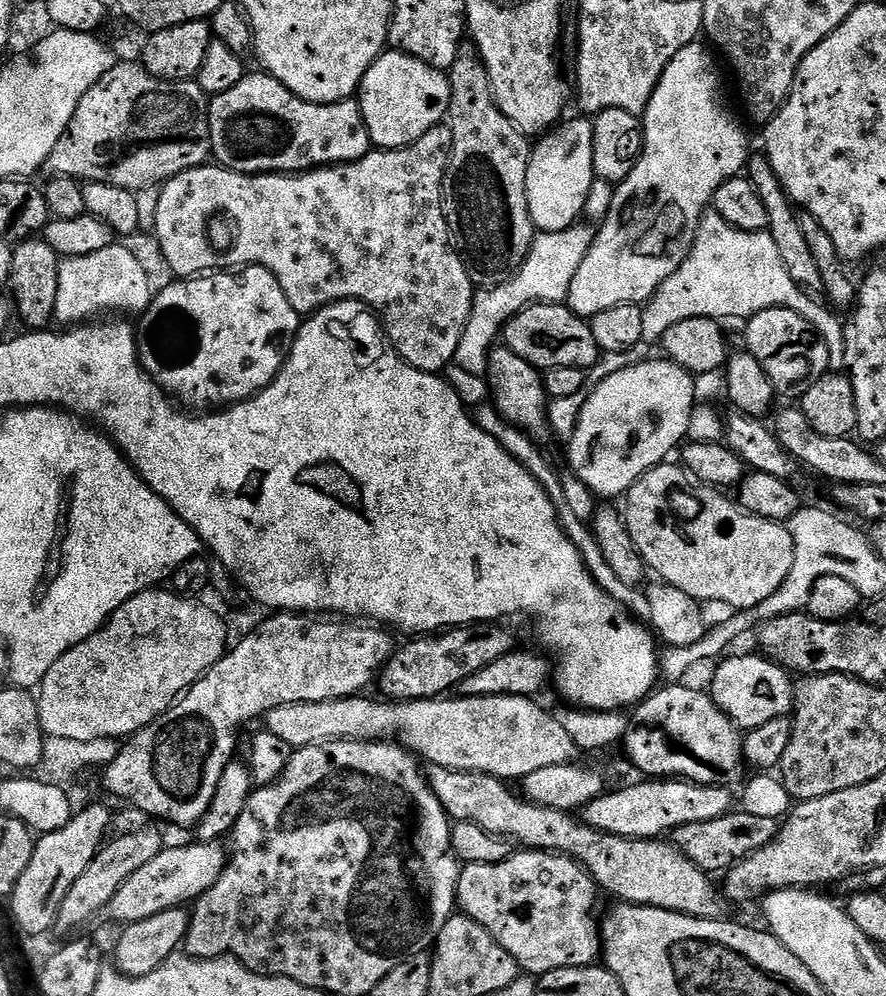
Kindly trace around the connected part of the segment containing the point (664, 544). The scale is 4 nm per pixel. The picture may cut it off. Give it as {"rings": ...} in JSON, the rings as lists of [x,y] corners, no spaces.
{"rings":[[[665,462],[659,464],[657,468],[650,469],[646,474],[642,474],[642,478],[638,478],[638,482],[634,482],[634,486],[626,494],[628,500],[628,509],[623,509],[622,515],[624,523],[628,525],[628,533],[634,542],[634,546],[640,552],[645,565],[649,569],[652,568],[657,572],[659,579],[665,584],[673,584],[678,590],[682,590],[693,600],[697,602],[726,602],[737,610],[745,608],[753,608],[758,606],[758,602],[766,602],[766,598],[770,598],[770,594],[774,594],[774,590],[778,590],[778,586],[782,586],[782,582],[786,582],[786,578],[790,574],[790,566],[794,566],[794,542],[792,541],[791,531],[784,524],[776,524],[772,520],[767,520],[761,516],[754,516],[750,512],[745,512],[739,503],[727,500],[723,491],[708,487],[707,484],[701,484],[700,481],[692,479],[679,463]]]}

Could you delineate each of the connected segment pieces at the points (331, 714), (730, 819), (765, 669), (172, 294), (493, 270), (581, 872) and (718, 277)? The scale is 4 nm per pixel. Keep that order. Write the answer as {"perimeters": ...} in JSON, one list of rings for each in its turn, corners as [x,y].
{"perimeters":[[[[462,696],[437,698],[435,700],[406,700],[403,702],[383,702],[349,698],[346,700],[323,700],[322,702],[302,702],[287,704],[270,710],[266,717],[267,731],[286,742],[292,749],[305,748],[315,744],[329,744],[335,740],[363,740],[365,742],[392,742],[407,748],[421,761],[429,760],[430,765],[452,772],[481,772],[497,776],[505,782],[520,782],[524,777],[542,770],[545,766],[571,764],[582,752],[581,745],[574,743],[570,734],[555,715],[536,705],[535,699],[526,696]]],[[[733,810],[728,815],[710,822],[696,822],[682,826],[671,833],[670,840],[684,857],[709,874],[727,873],[729,868],[740,864],[747,858],[762,850],[774,840],[778,833],[778,821],[774,818],[754,818],[742,810]]],[[[729,655],[721,659],[715,665],[716,673],[712,676],[712,688],[710,687],[712,701],[718,710],[745,733],[752,732],[758,726],[766,726],[766,722],[771,722],[774,718],[791,716],[794,703],[793,677],[779,664],[773,664],[763,655],[755,655]]],[[[245,266],[239,270],[220,270],[195,278],[180,278],[152,297],[148,309],[135,325],[136,354],[140,365],[156,387],[176,396],[204,400],[212,406],[231,406],[248,400],[263,390],[284,366],[284,357],[302,323],[301,313],[290,306],[290,298],[278,286],[270,270]]],[[[461,43],[458,58],[447,73],[452,87],[446,123],[452,135],[452,152],[448,155],[448,168],[444,171],[444,217],[452,246],[462,258],[477,289],[493,288],[508,279],[528,256],[530,221],[528,218],[528,191],[526,174],[528,159],[532,156],[529,137],[518,131],[496,105],[490,78],[484,63],[476,55],[471,43]]],[[[516,850],[513,851],[512,855],[507,856],[505,860],[502,862],[498,862],[497,864],[464,864],[460,870],[460,877],[456,882],[456,906],[457,909],[463,915],[469,916],[474,922],[478,922],[478,926],[482,926],[488,931],[494,939],[498,942],[498,946],[502,946],[502,950],[506,950],[506,954],[510,954],[511,956],[518,961],[521,969],[525,973],[531,974],[533,977],[539,978],[545,976],[548,972],[553,972],[554,970],[562,970],[563,968],[591,968],[593,965],[597,963],[601,959],[602,956],[602,928],[598,923],[598,916],[596,920],[596,896],[598,897],[598,889],[596,887],[596,880],[593,876],[589,875],[587,871],[576,860],[569,859],[568,856],[557,856],[554,852],[533,852],[531,850]]],[[[713,215],[711,219],[708,232],[712,235],[712,244],[716,248],[724,247],[736,252],[736,272],[712,272],[708,276],[708,284],[695,284],[687,280],[684,274],[677,274],[662,282],[652,299],[643,305],[642,341],[652,345],[659,343],[666,330],[678,322],[686,322],[686,318],[748,320],[764,309],[786,308],[796,311],[797,308],[817,308],[821,304],[797,286],[794,278],[790,278],[782,258],[778,258],[778,246],[774,246],[774,238],[770,238],[766,230],[739,232],[721,216]]]]}

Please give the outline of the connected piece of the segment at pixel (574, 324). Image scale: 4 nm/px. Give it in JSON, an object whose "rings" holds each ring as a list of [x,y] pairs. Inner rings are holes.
{"rings":[[[530,304],[523,308],[504,325],[502,344],[537,370],[558,366],[587,370],[602,355],[598,342],[594,342],[591,323],[583,316],[574,315],[564,304]]]}

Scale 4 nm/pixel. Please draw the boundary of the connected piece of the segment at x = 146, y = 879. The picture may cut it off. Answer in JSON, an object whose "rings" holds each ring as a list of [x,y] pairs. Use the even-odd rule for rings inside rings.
{"rings":[[[194,842],[186,848],[165,847],[158,858],[146,862],[142,870],[135,872],[130,879],[114,894],[108,904],[106,916],[119,926],[127,926],[134,922],[142,922],[142,918],[154,918],[154,914],[162,914],[162,910],[182,908],[199,900],[206,890],[218,882],[226,863],[226,852],[216,842]]]}

